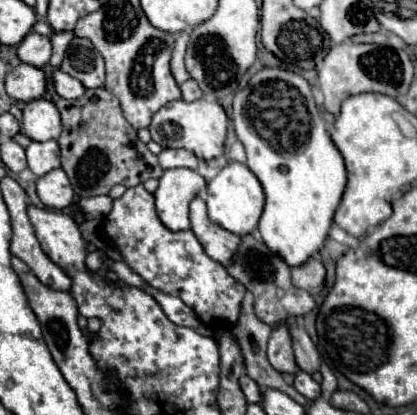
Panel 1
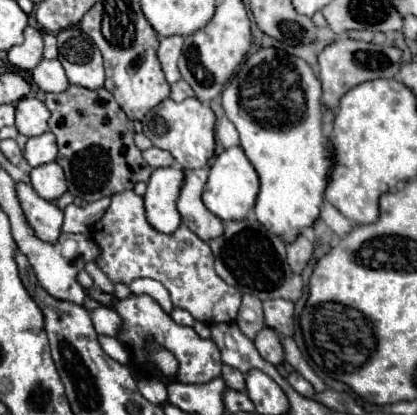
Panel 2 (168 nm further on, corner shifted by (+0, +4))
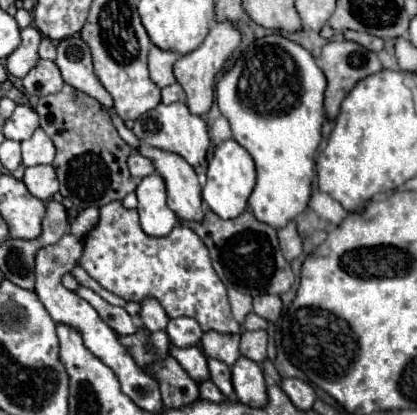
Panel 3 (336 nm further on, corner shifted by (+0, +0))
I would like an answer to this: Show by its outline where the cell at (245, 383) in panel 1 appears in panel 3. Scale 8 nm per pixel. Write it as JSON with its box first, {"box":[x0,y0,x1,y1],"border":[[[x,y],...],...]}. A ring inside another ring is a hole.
{"box":[208,359,236,399],"border":[[[208,359],[208,367],[212,373],[212,381],[214,385],[228,397],[228,399],[236,399],[234,395],[234,387],[232,387],[232,371],[226,363],[218,361],[218,359]]]}

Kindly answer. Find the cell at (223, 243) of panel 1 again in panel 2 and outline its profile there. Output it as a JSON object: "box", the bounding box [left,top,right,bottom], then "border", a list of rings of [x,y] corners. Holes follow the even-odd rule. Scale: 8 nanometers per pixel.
{"box":[176,169,222,241],"border":[[[184,169],[184,183],[176,201],[176,209],[186,227],[190,227],[200,239],[210,241],[214,235],[222,235],[222,221],[204,207],[200,197],[202,187],[204,183],[196,177],[196,173]]]}

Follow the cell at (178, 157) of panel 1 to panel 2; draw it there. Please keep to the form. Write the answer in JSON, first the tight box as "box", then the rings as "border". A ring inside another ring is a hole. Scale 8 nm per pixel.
{"box":[142,147,174,169],"border":[[[150,147],[150,149],[142,151],[142,157],[144,157],[144,161],[146,161],[152,169],[174,165],[174,157],[172,157],[168,151],[162,151],[162,149],[158,149],[158,147]]]}

